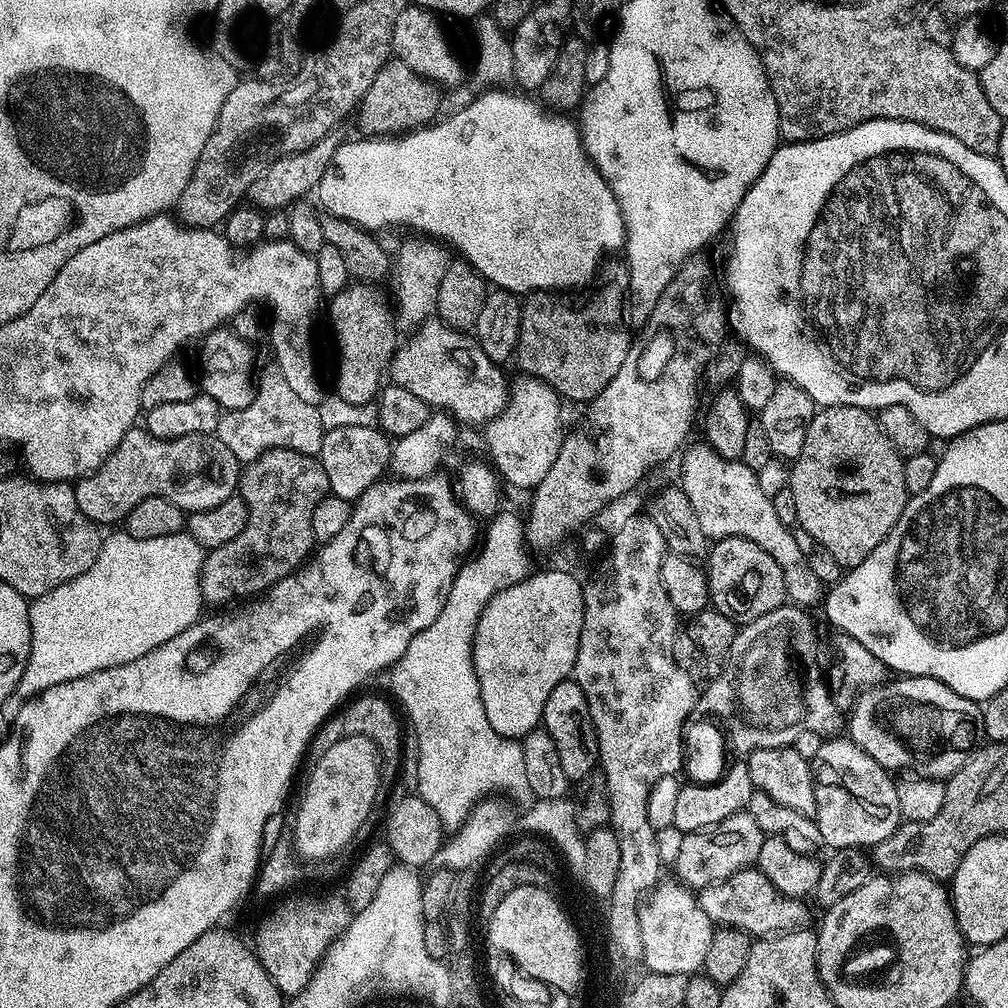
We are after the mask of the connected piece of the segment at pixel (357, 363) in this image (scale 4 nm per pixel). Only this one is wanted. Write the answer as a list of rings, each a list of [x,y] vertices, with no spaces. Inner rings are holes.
[[[352,282],[326,304],[328,320],[336,335],[336,392],[348,404],[371,405],[377,399],[398,347],[393,309],[374,288],[377,287]]]

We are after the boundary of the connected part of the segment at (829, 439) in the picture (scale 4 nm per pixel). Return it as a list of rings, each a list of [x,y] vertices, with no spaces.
[[[830,406],[820,408],[814,414],[810,426],[806,430],[806,438],[802,442],[802,454],[791,461],[788,473],[788,486],[794,492],[796,524],[814,542],[822,542],[830,554],[847,570],[858,566],[894,530],[898,518],[902,518],[902,510],[906,510],[910,493],[906,484],[905,457],[893,446],[890,438],[880,428],[879,419],[869,409],[858,406]]]

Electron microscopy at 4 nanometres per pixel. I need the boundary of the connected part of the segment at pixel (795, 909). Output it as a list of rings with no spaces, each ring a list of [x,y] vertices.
[[[743,868],[738,874],[726,878],[720,884],[699,889],[698,902],[706,910],[706,918],[724,930],[744,932],[753,938],[779,936],[781,932],[797,932],[811,925],[812,912],[803,899],[794,900],[784,896],[760,869]]]

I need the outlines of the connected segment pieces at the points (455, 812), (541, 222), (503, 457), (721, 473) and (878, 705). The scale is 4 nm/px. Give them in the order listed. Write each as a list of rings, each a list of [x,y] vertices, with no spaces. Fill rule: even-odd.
[[[500,510],[487,521],[488,529],[482,532],[482,543],[479,545],[478,551],[471,558],[465,559],[461,563],[460,568],[456,571],[454,582],[450,586],[450,590],[444,596],[444,605],[438,614],[438,618],[434,618],[434,622],[430,622],[430,626],[426,626],[426,630],[422,630],[418,634],[414,634],[414,638],[410,638],[410,646],[406,646],[406,654],[402,654],[402,658],[398,658],[398,662],[393,664],[390,671],[387,673],[388,684],[392,687],[394,695],[400,699],[399,707],[404,707],[403,715],[408,715],[407,723],[414,730],[414,734],[418,738],[418,778],[416,779],[414,788],[415,791],[424,799],[427,804],[434,806],[434,810],[438,814],[440,823],[445,829],[455,830],[463,824],[469,812],[475,806],[477,800],[483,799],[488,793],[500,788],[520,788],[527,789],[526,774],[523,772],[523,746],[519,739],[503,737],[490,726],[489,719],[486,718],[486,712],[483,709],[482,694],[479,693],[479,682],[475,674],[475,664],[472,661],[472,643],[475,640],[475,628],[478,626],[479,616],[483,612],[483,608],[490,602],[496,594],[502,590],[506,590],[511,584],[516,584],[524,577],[529,575],[530,568],[526,562],[526,541],[524,539],[524,520],[521,517],[516,517],[512,512]]]
[[[484,90],[465,108],[457,110],[453,116],[437,119],[427,126],[405,131],[403,134],[389,134],[383,138],[360,138],[341,143],[334,154],[330,166],[318,189],[318,196],[324,199],[327,215],[337,216],[358,225],[359,228],[413,228],[416,232],[425,232],[425,237],[443,242],[449,249],[457,248],[463,259],[471,264],[473,270],[483,276],[489,285],[515,294],[533,292],[551,292],[553,290],[580,290],[593,283],[592,275],[600,268],[600,259],[607,252],[616,252],[625,247],[626,231],[624,215],[610,190],[610,186],[596,169],[592,159],[584,151],[584,142],[580,139],[580,130],[575,119],[567,120],[567,115],[549,110],[543,103],[531,100],[531,95],[515,96],[506,90]]]
[[[532,377],[519,379],[515,383],[515,386],[520,390],[518,398],[516,400],[509,400],[503,414],[492,420],[485,427],[484,432],[486,432],[486,442],[491,456],[491,458],[489,457],[491,465],[501,476],[501,479],[506,484],[508,482],[516,488],[534,490],[542,482],[542,479],[546,478],[546,473],[554,464],[566,435],[566,428],[562,426],[562,412],[560,410],[562,400],[552,387]]]
[[[699,442],[694,448],[687,447],[683,453],[682,460],[682,481],[680,487],[684,493],[690,498],[691,505],[701,523],[702,532],[711,541],[718,541],[724,537],[745,537],[761,546],[766,550],[774,562],[778,562],[778,566],[782,570],[782,578],[784,579],[784,591],[787,599],[796,606],[808,606],[806,604],[821,603],[822,597],[825,595],[826,586],[815,575],[814,569],[810,566],[810,562],[806,562],[806,554],[802,554],[802,550],[795,541],[791,527],[782,524],[773,506],[770,496],[762,492],[762,488],[757,484],[756,472],[752,468],[746,466],[743,461],[723,459],[716,451],[713,450],[706,442]]]
[[[901,675],[892,679],[860,694],[850,709],[852,717],[849,715],[846,720],[847,735],[893,774],[899,774],[903,768],[913,768],[917,777],[926,780],[944,780],[954,775],[977,747],[976,739],[981,739],[984,727],[981,705],[962,698],[962,694],[954,694],[950,686],[929,676]]]

